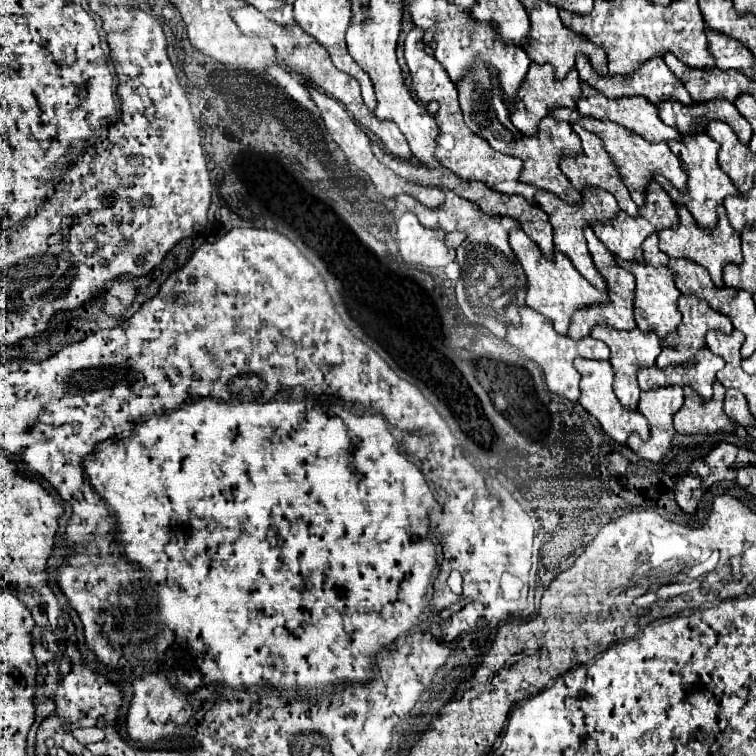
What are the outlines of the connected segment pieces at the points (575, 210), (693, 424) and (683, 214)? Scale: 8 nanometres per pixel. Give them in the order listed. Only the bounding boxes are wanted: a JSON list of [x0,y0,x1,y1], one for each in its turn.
[[536,188,620,294],[674,382,734,436],[658,206,742,286]]

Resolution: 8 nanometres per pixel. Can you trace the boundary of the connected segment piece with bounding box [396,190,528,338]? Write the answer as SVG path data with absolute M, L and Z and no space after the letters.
M444 190L446 202L442 208L430 210L422 206L412 196L398 196L396 200L402 202L410 212L414 212L424 224L424 228L440 228L446 234L450 232L464 232L464 242L456 248L456 262L460 264L460 280L456 282L456 300L462 314L478 328L486 328L496 338L506 336L506 326L516 324L520 326L520 308L526 302L526 276L516 260L508 244L508 232L520 228L520 224L508 216L488 216L470 200L456 196L450 190Z

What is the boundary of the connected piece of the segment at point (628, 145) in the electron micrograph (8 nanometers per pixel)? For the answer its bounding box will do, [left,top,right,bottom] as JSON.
[552,108,688,206]

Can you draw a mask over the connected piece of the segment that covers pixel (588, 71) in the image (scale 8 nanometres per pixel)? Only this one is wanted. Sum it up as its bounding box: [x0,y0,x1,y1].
[576,54,692,106]

